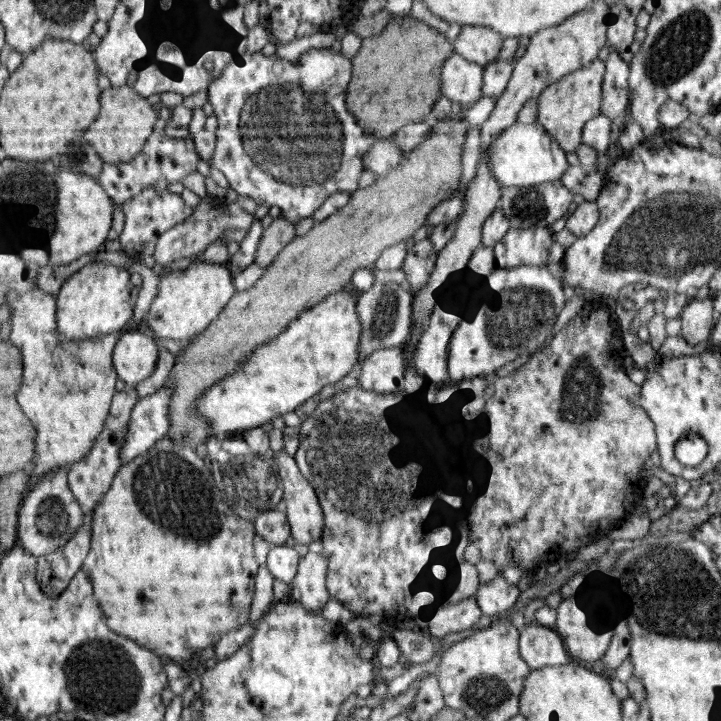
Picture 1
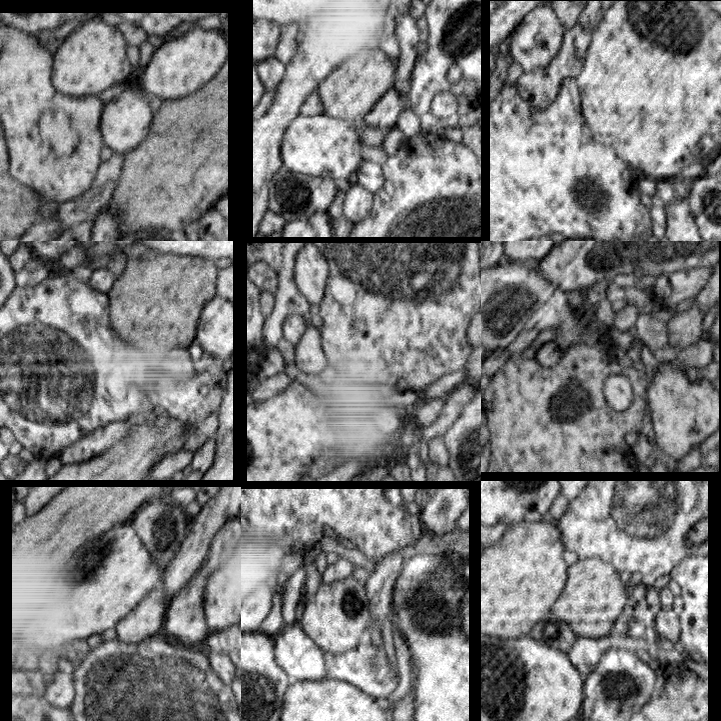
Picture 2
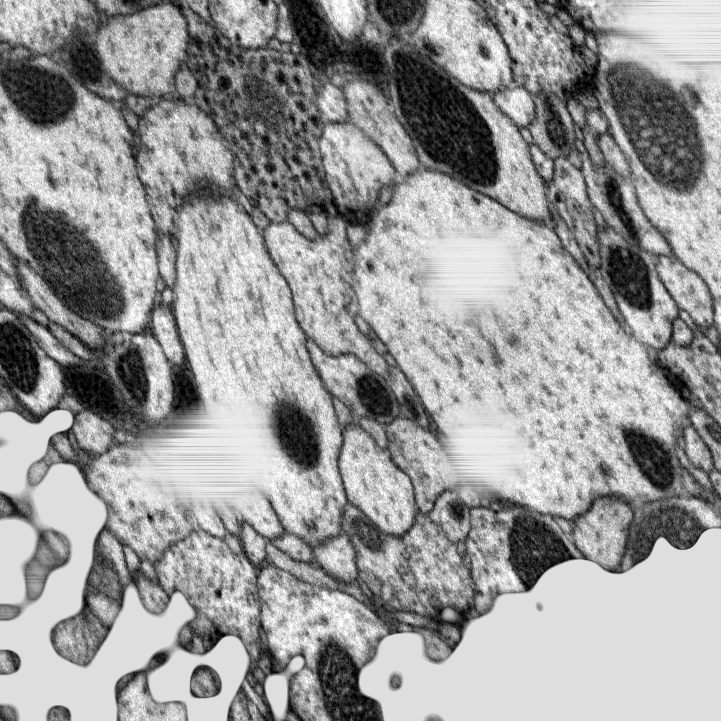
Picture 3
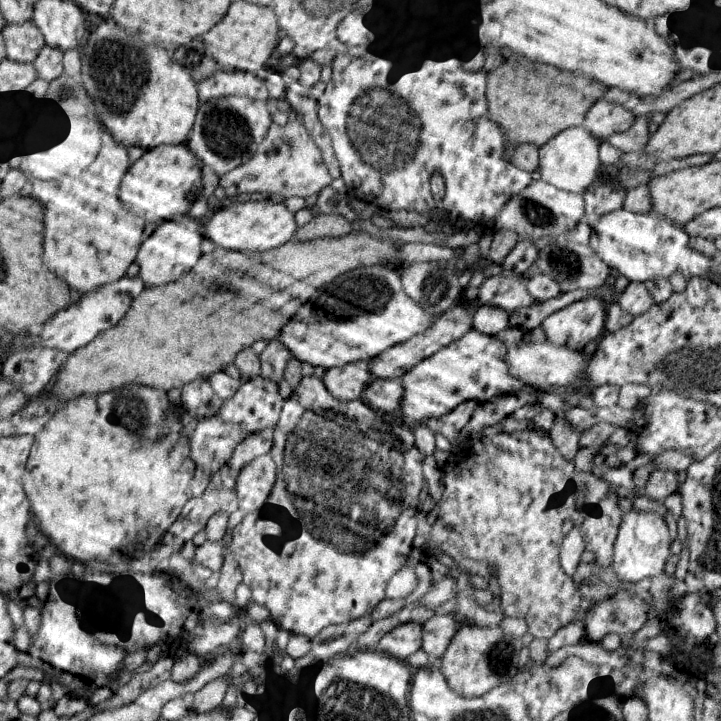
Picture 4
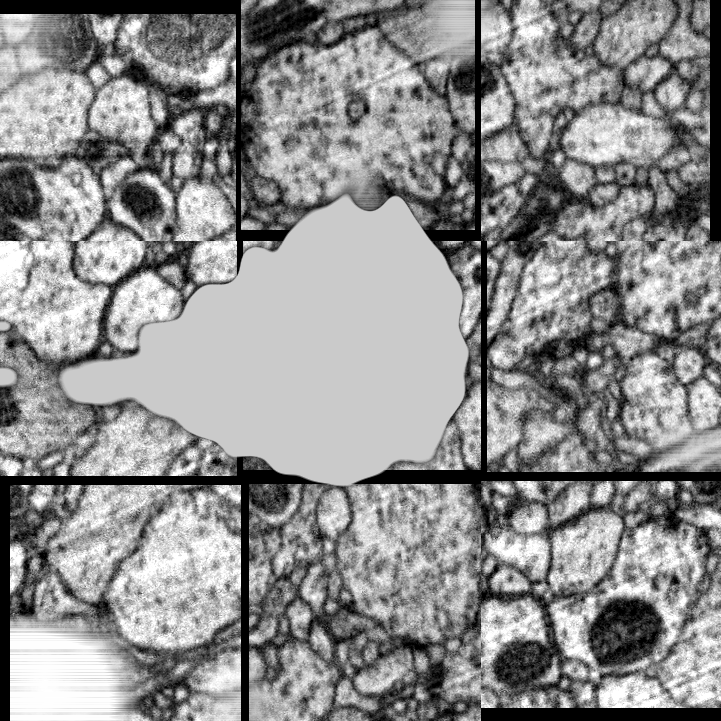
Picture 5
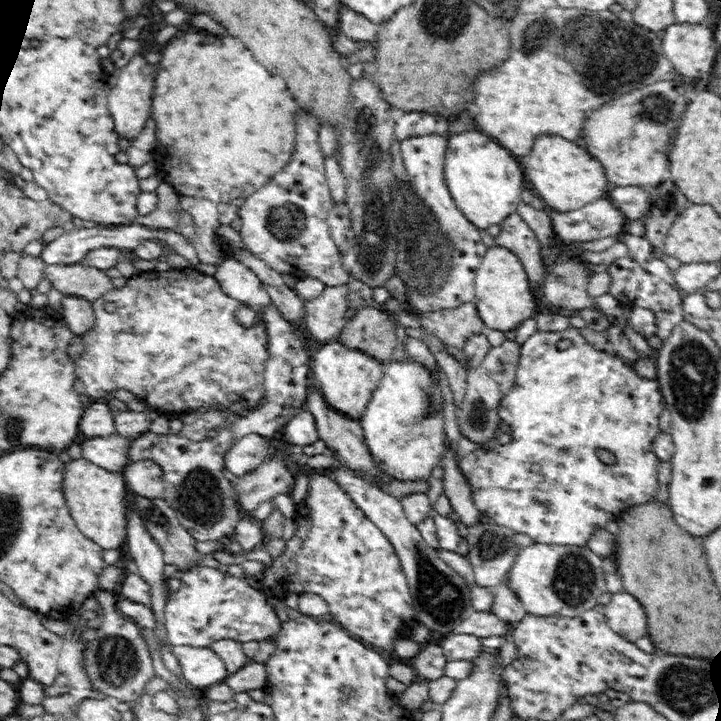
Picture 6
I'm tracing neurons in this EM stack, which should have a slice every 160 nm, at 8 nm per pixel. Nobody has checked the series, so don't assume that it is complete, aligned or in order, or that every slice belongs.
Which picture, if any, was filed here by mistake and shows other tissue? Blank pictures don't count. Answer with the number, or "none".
3

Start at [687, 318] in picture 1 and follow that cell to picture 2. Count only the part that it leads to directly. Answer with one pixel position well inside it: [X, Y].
[686, 329]

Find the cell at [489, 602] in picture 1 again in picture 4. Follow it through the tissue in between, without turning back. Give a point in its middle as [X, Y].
[406, 640]

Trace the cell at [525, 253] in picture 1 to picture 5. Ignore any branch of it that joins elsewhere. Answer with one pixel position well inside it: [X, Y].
[553, 303]

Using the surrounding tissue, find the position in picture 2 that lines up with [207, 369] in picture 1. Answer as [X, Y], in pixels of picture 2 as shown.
[194, 141]

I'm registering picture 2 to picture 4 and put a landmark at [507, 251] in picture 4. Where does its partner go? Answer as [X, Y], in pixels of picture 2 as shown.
[205, 441]

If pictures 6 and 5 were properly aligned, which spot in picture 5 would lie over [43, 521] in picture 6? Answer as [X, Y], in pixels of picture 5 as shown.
[622, 589]

